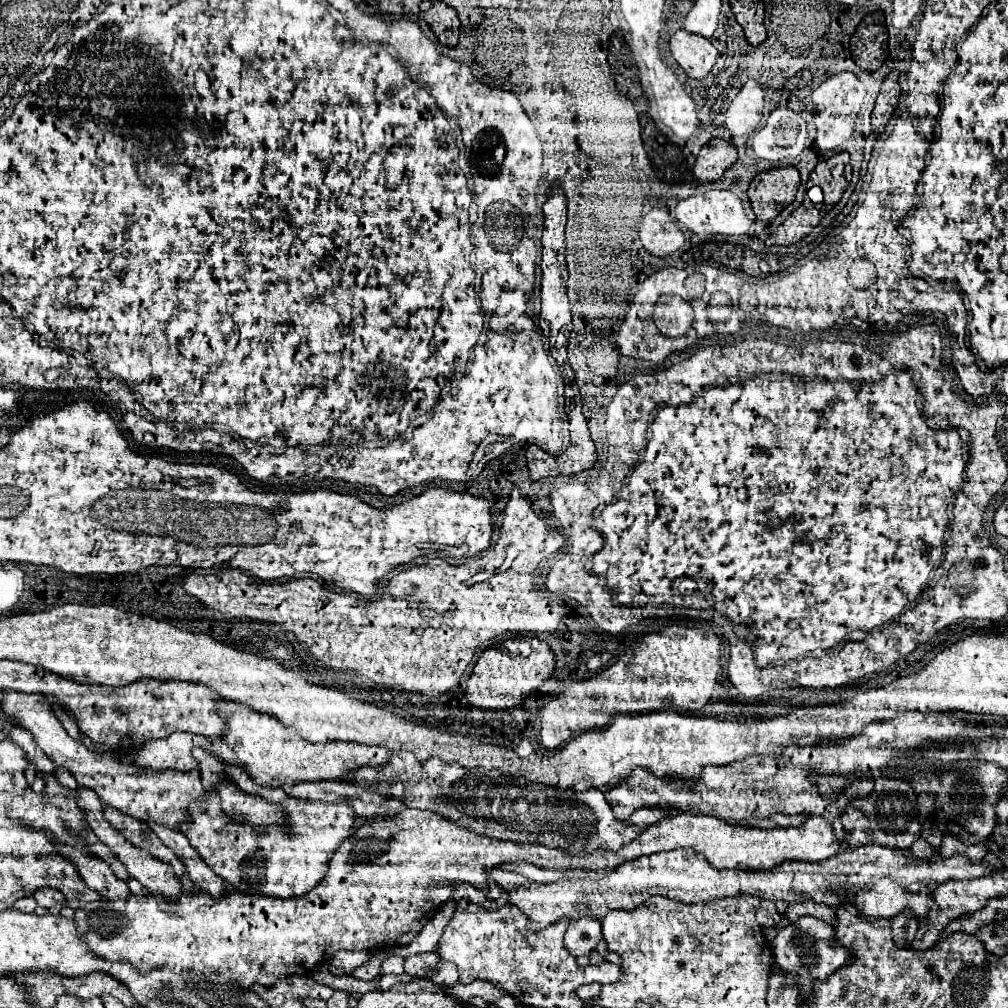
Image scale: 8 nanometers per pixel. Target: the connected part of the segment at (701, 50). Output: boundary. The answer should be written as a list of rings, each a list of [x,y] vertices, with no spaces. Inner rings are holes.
[[[679,30],[671,38],[669,46],[671,46],[671,54],[677,60],[677,64],[687,72],[687,76],[695,80],[705,78],[715,66],[717,48],[707,38]]]

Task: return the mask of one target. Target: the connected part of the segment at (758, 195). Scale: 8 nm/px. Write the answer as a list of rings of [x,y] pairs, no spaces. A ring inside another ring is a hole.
[[[793,166],[773,168],[757,174],[749,186],[749,198],[753,212],[759,220],[775,220],[783,208],[787,208],[797,194],[799,172]]]

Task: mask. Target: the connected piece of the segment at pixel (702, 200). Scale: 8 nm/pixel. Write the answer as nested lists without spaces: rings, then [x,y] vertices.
[[[709,190],[709,192],[703,192],[703,194],[689,194],[691,198],[687,200],[681,200],[675,208],[675,214],[677,214],[677,220],[675,222],[679,226],[680,230],[691,230],[695,234],[701,234],[701,236],[707,236],[707,234],[731,234],[731,236],[743,236],[747,234],[749,226],[751,226],[751,220],[747,218],[745,210],[743,210],[743,204],[741,200],[733,194],[733,192],[725,192],[725,190]]]

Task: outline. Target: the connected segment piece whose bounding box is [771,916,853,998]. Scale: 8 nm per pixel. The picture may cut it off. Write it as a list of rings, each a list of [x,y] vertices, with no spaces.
[[[801,916],[795,922],[789,922],[785,928],[779,928],[777,936],[771,942],[775,964],[793,976],[799,976],[801,984],[801,996],[809,996],[815,982],[825,982],[831,974],[835,974],[839,968],[853,962],[853,950],[839,944],[835,936],[835,928],[823,920],[817,920],[813,916]]]

